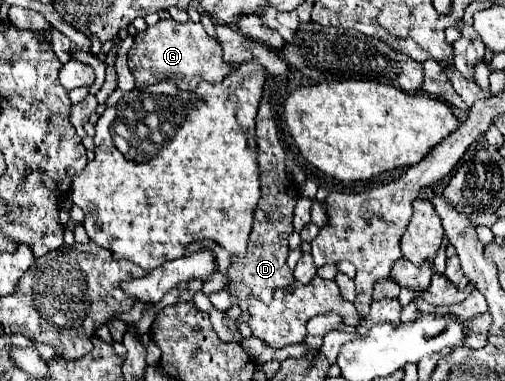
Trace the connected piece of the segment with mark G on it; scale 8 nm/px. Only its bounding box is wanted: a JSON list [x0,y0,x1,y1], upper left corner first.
[128,19,234,89]

